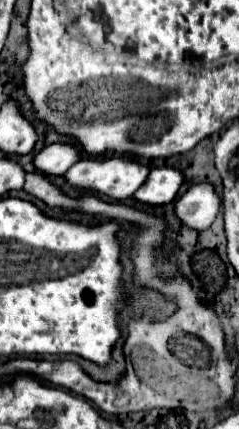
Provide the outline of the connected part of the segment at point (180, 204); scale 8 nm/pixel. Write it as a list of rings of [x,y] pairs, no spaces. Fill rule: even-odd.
[[[209,182],[191,186],[175,204],[175,214],[193,230],[205,230],[221,210],[221,194]]]

